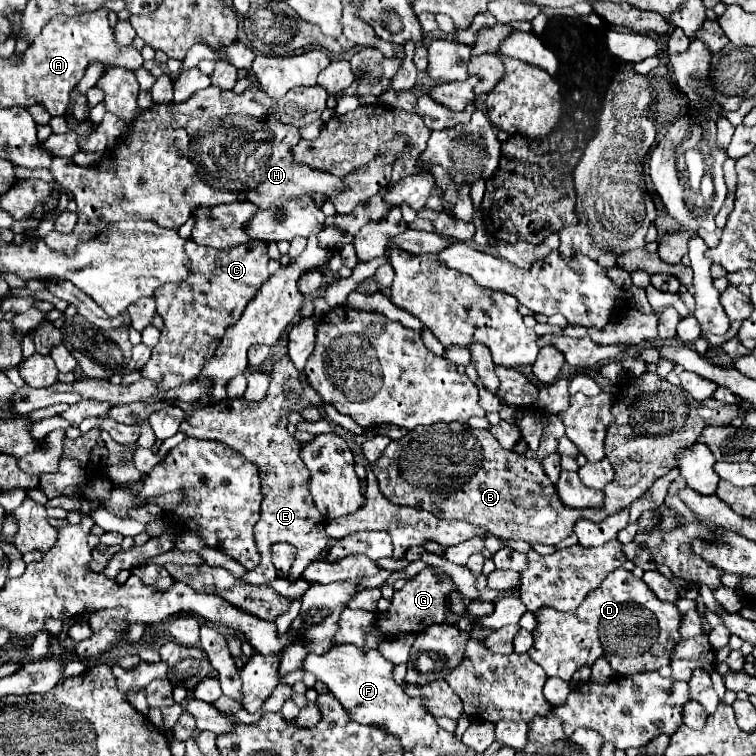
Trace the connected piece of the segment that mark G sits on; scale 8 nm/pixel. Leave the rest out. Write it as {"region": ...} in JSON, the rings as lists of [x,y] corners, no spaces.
{"region":[[[423,568],[421,574],[407,580],[405,586],[393,594],[389,612],[377,614],[377,622],[379,622],[379,630],[381,630],[383,638],[405,634],[405,632],[421,632],[423,628],[427,628],[435,622],[443,622],[445,614],[449,610],[447,594],[453,590],[457,590],[457,586],[453,584],[453,580],[447,574],[437,574],[431,568]]]}

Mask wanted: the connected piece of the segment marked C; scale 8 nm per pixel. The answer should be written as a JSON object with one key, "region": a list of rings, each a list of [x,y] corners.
{"region":[[[189,240],[187,256],[191,270],[189,278],[179,286],[167,284],[155,292],[157,312],[161,314],[165,328],[151,350],[151,360],[141,370],[141,378],[151,380],[159,390],[157,400],[147,400],[149,406],[163,400],[167,390],[197,378],[203,364],[215,354],[225,330],[241,318],[247,302],[255,298],[269,278],[267,244],[261,240],[231,250],[213,250]]]}

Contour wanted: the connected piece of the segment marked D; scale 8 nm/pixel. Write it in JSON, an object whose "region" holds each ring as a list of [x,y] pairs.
{"region":[[[619,568],[607,574],[601,586],[579,604],[579,610],[559,612],[555,608],[543,608],[537,612],[535,644],[529,656],[547,676],[557,676],[567,682],[581,666],[591,666],[599,656],[607,658],[611,668],[621,676],[659,670],[671,662],[671,650],[679,642],[679,626],[683,620],[675,604],[667,604],[667,620],[655,620],[663,612],[663,606],[643,580]]]}

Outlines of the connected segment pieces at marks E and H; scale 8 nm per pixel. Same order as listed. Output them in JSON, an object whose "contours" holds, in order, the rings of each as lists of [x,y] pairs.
{"contours":[[[[283,356],[271,366],[271,382],[263,400],[249,402],[245,398],[227,398],[203,410],[193,410],[181,424],[181,432],[185,432],[187,436],[223,442],[225,446],[233,448],[249,462],[259,466],[265,500],[261,506],[261,518],[255,524],[255,542],[261,552],[261,564],[243,576],[243,580],[247,580],[249,584],[269,584],[277,578],[275,566],[271,564],[271,544],[275,542],[289,542],[297,548],[296,578],[329,548],[329,536],[323,528],[323,516],[319,514],[319,510],[315,510],[315,502],[311,502],[311,492],[307,490],[309,474],[307,466],[303,466],[303,460],[299,458],[301,444],[287,432],[287,414],[291,410],[301,412],[305,406],[320,407],[322,402],[321,396],[315,394],[315,390],[307,382],[307,376],[295,368],[291,358]]],[[[113,66],[99,78],[97,88],[105,92],[107,110],[113,112],[117,118],[125,120],[131,126],[131,130],[125,142],[119,140],[115,148],[109,152],[109,156],[103,156],[103,160],[99,162],[99,168],[84,168],[74,161],[60,157],[53,158],[50,171],[55,176],[55,184],[75,194],[79,220],[71,234],[49,232],[43,238],[43,242],[47,242],[47,246],[53,246],[53,250],[67,250],[67,254],[75,250],[77,242],[95,238],[95,234],[105,234],[115,224],[117,208],[133,216],[139,216],[143,220],[157,222],[159,226],[173,228],[173,226],[181,226],[189,218],[191,212],[203,206],[209,208],[217,204],[251,200],[261,210],[267,210],[275,206],[279,198],[299,198],[311,192],[323,192],[329,196],[329,200],[333,202],[339,214],[347,214],[347,212],[353,212],[353,208],[359,202],[375,196],[381,188],[385,188],[391,182],[391,170],[393,170],[395,158],[399,158],[399,154],[403,154],[407,146],[407,138],[397,136],[389,144],[383,144],[379,148],[379,154],[369,164],[347,174],[347,178],[339,178],[323,170],[315,170],[315,168],[303,166],[301,162],[295,162],[291,148],[299,142],[299,130],[295,126],[281,124],[275,110],[275,100],[259,86],[247,89],[243,94],[235,94],[233,90],[219,90],[215,86],[209,86],[205,90],[199,90],[195,96],[191,96],[183,104],[153,104],[153,108],[141,112],[141,116],[137,114],[139,84],[131,70]]]]}

